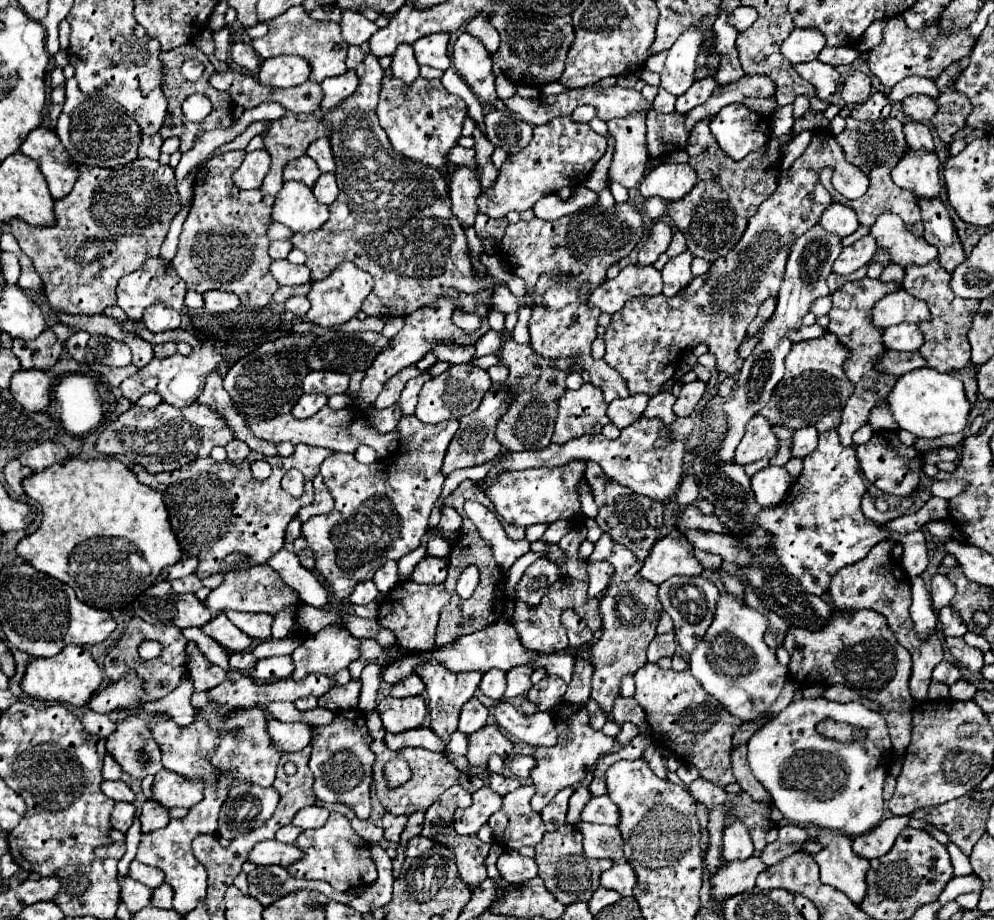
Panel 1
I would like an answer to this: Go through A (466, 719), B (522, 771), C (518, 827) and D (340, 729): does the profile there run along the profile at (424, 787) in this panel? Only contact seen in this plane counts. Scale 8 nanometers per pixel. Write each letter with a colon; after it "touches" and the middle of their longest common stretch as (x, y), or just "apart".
A: apart
B: apart
C: apart
D: touches (374, 761)

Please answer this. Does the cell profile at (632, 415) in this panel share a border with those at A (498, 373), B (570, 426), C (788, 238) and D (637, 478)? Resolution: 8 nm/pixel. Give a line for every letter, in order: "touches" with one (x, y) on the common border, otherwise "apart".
A: apart
B: touches (607, 414)
C: touches (642, 392)
D: touches (631, 423)

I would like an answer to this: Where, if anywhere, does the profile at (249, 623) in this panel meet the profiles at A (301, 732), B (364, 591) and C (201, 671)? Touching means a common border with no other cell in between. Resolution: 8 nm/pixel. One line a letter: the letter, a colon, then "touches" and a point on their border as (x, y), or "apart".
A: apart
B: apart
C: apart

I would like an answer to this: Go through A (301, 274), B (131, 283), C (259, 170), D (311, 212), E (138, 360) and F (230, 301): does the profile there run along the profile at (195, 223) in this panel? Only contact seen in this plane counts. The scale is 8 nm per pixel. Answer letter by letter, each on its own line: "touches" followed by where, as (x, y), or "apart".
A: touches (271, 273)
B: touches (178, 275)
C: touches (236, 185)
D: touches (272, 209)
E: apart
F: touches (225, 291)

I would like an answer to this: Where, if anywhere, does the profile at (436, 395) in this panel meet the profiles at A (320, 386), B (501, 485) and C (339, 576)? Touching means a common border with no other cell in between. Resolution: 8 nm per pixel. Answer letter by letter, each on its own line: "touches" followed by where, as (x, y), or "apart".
A: apart
B: apart
C: touches (434, 423)

